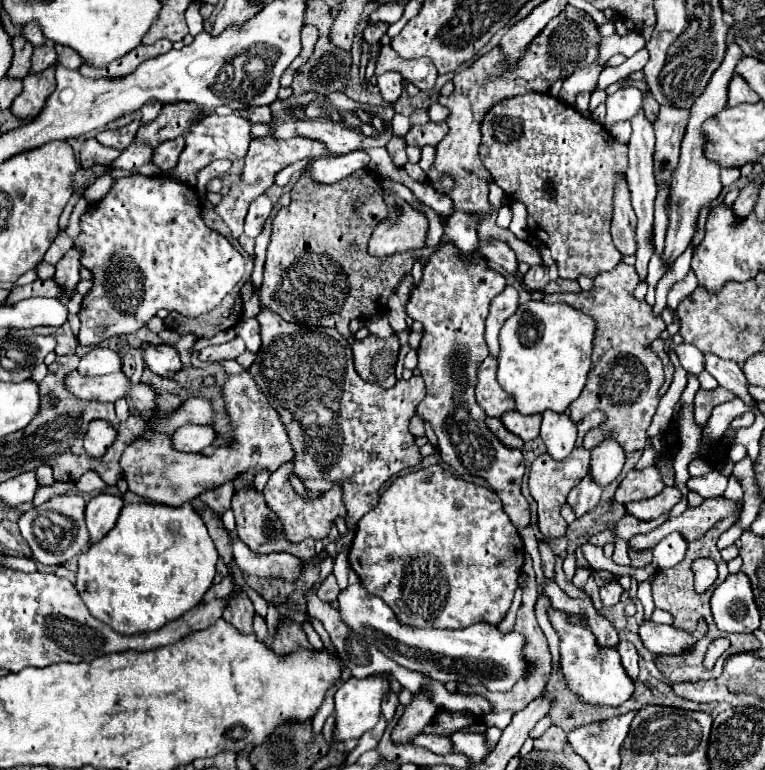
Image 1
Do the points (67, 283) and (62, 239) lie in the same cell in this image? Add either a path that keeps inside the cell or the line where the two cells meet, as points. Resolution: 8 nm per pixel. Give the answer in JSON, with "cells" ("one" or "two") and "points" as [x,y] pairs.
{"cells":"two","points":[[55,265],[64,257],[64,254],[66,254],[66,252],[69,252],[73,247]]}

